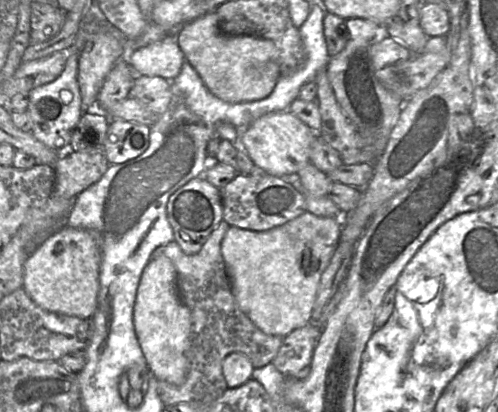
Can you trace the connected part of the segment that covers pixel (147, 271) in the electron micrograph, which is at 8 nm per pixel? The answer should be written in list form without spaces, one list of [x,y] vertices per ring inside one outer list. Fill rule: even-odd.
[[[153,258],[144,268],[134,305],[133,323],[150,373],[159,381],[184,384],[189,371],[192,322],[190,311],[179,295],[176,269],[169,258]]]

